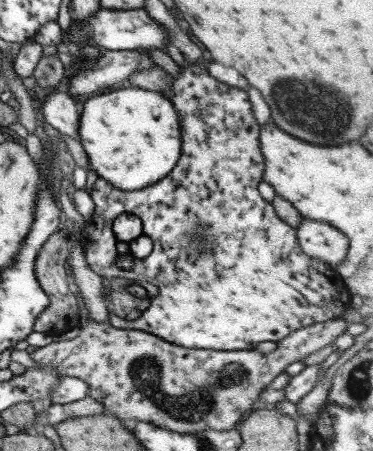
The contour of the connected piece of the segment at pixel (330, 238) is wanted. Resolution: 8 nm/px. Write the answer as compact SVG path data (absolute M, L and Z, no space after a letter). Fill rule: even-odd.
M301 218L295 229L301 251L327 267L343 270L348 239L338 229L322 221Z

